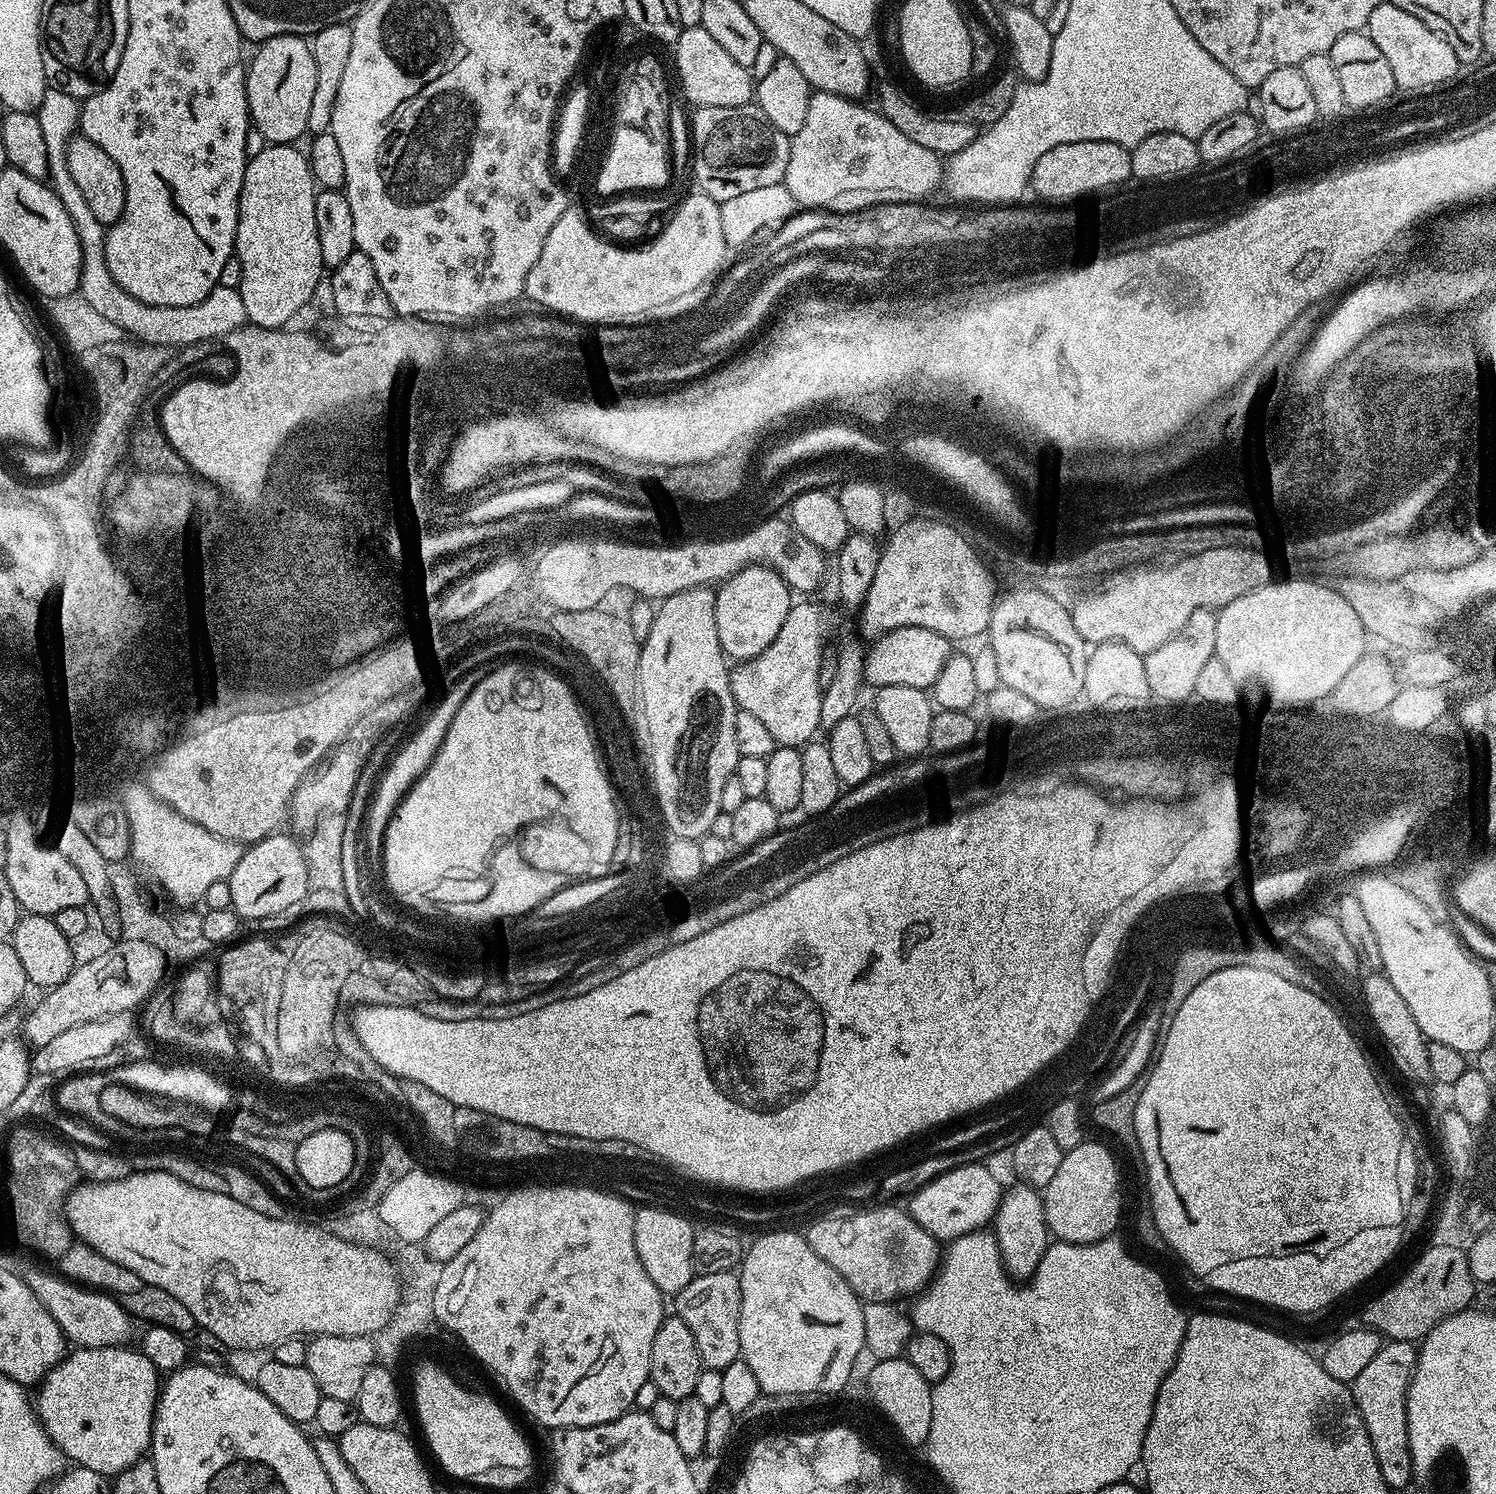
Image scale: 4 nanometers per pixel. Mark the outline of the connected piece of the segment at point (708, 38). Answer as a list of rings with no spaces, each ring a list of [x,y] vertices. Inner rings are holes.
[[[686,28],[674,45],[676,72],[680,75],[680,88],[692,106],[702,108],[743,108],[754,100],[754,77],[747,68],[738,66],[726,50],[706,30]]]

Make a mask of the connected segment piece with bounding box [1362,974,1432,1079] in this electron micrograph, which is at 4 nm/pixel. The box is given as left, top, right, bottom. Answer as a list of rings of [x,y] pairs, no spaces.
[[[1368,974],[1362,980],[1362,1008],[1368,1011],[1372,1024],[1378,1035],[1384,1039],[1384,1048],[1392,1059],[1399,1075],[1406,1079],[1426,1079],[1431,1077],[1430,1054],[1428,1053],[1428,1037],[1422,1034],[1418,1022],[1414,1022],[1414,1014],[1410,1014],[1410,1006],[1406,1006],[1402,994],[1394,987],[1394,982],[1383,974]]]

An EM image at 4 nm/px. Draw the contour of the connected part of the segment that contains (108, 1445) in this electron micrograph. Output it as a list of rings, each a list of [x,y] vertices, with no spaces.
[[[73,1347],[64,1359],[48,1371],[35,1389],[34,1411],[44,1433],[73,1465],[89,1468],[110,1478],[118,1472],[125,1472],[149,1451],[152,1443],[152,1418],[156,1415],[156,1402],[161,1387],[162,1376],[157,1372],[154,1362],[150,1362],[150,1358],[146,1358],[135,1347]]]

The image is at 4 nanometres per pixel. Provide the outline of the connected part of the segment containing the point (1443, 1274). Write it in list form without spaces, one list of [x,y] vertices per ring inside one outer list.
[[[1443,1246],[1426,1256],[1415,1257],[1411,1263],[1408,1273],[1390,1284],[1391,1292],[1384,1296],[1384,1300],[1378,1298],[1376,1304],[1368,1300],[1363,1305],[1363,1323],[1388,1340],[1423,1340],[1434,1326],[1465,1311],[1478,1291],[1478,1285],[1470,1274],[1467,1251]]]

